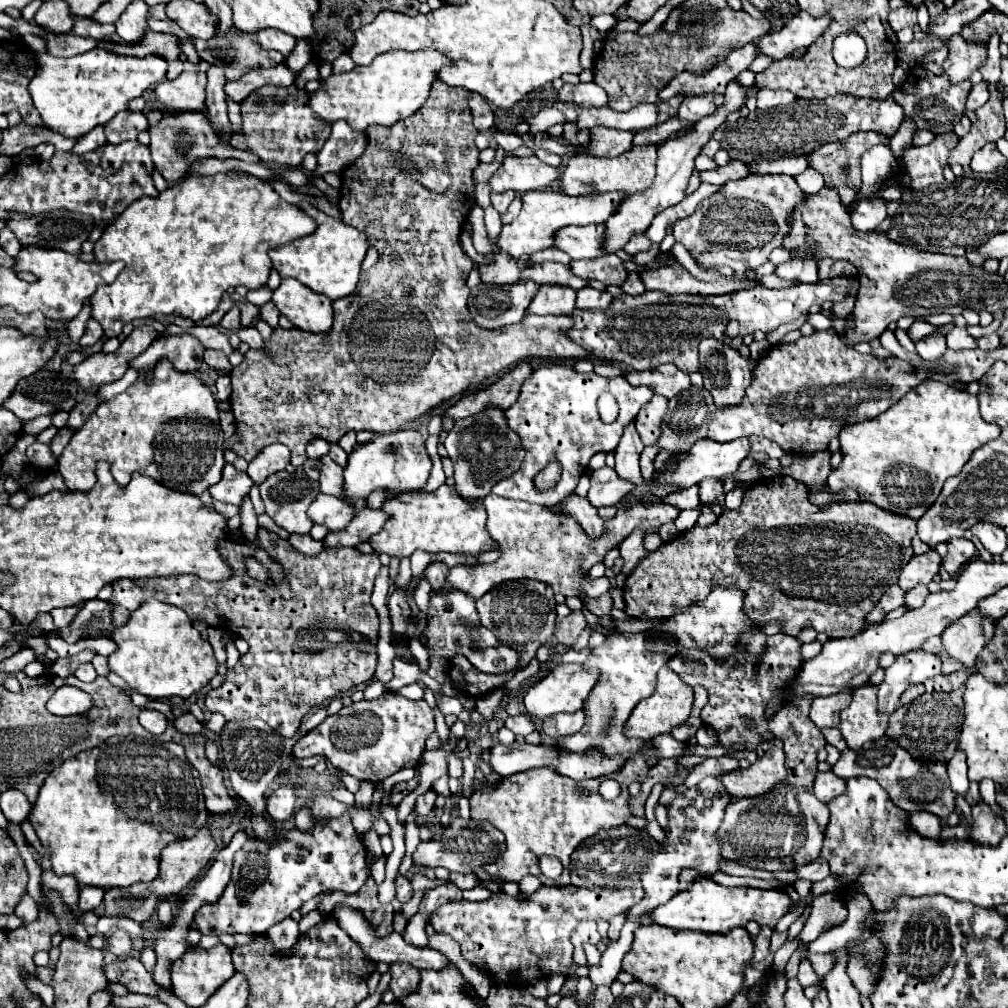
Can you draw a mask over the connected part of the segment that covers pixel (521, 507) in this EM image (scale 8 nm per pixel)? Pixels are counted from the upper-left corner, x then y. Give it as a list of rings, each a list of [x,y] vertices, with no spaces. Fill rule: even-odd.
[[[488,494],[484,498],[484,506],[486,506],[486,512],[488,512],[488,532],[494,540],[500,542],[500,558],[496,562],[490,562],[490,564],[476,564],[476,566],[468,566],[468,564],[460,564],[460,566],[454,566],[448,574],[448,586],[444,588],[450,590],[450,588],[458,588],[462,592],[466,592],[470,598],[478,600],[482,598],[490,588],[494,588],[496,584],[500,582],[508,582],[508,580],[520,580],[520,578],[532,578],[532,580],[540,580],[540,582],[546,582],[554,592],[560,592],[564,596],[580,596],[580,594],[586,594],[586,596],[600,596],[604,592],[610,590],[610,584],[608,584],[608,578],[590,578],[590,568],[598,562],[602,562],[604,554],[612,548],[618,548],[622,544],[622,540],[626,540],[636,528],[642,530],[642,534],[652,534],[660,524],[664,522],[670,522],[674,520],[676,514],[676,508],[670,506],[670,504],[664,504],[664,502],[642,502],[642,500],[628,500],[626,504],[620,502],[616,504],[616,516],[612,520],[608,520],[604,524],[604,536],[596,538],[596,540],[588,540],[586,532],[580,528],[580,524],[576,524],[576,520],[572,520],[570,516],[566,514],[554,514],[552,510],[544,508],[544,506],[538,506],[538,504],[528,504],[528,502],[518,502],[518,500],[508,500],[508,498],[500,498],[496,494]]]

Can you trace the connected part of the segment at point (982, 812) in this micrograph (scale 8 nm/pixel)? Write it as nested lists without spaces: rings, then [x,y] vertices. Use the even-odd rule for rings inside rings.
[[[980,800],[978,806],[972,808],[972,816],[974,816],[972,842],[996,846],[1004,838],[1006,824],[1004,824],[1002,816],[996,816],[984,800]]]

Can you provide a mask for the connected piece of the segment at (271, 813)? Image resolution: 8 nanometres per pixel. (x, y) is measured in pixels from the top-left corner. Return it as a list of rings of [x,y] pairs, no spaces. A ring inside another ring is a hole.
[[[284,784],[280,786],[270,798],[266,798],[266,818],[270,818],[272,822],[284,822],[294,814],[294,802],[296,802],[296,794],[294,794],[294,786],[292,784]]]

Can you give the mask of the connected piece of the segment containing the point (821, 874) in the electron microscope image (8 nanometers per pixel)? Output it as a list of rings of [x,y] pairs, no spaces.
[[[816,858],[816,860],[810,862],[810,864],[798,866],[796,872],[798,872],[800,878],[808,878],[808,880],[812,880],[812,882],[818,882],[818,880],[824,880],[824,878],[830,874],[830,868],[828,868],[828,862],[826,862],[824,858]]]

